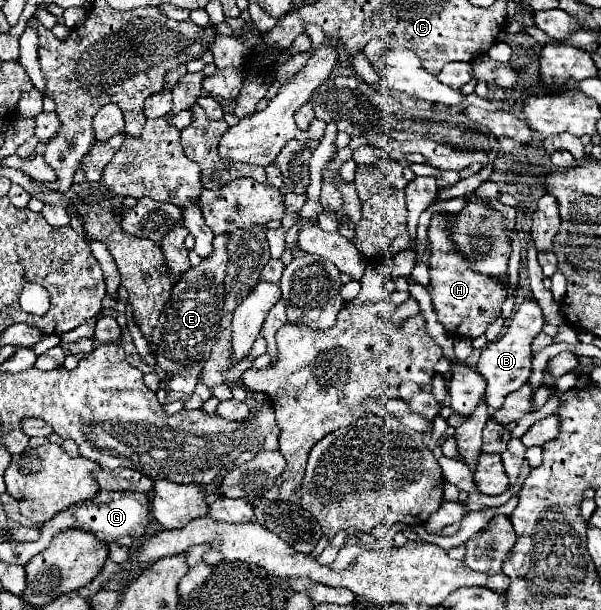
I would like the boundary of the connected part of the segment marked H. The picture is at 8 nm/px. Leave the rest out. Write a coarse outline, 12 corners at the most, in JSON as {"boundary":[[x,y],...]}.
{"boundary":[[434,216],[430,284],[448,332],[478,338],[500,316],[508,278],[474,272]]}

